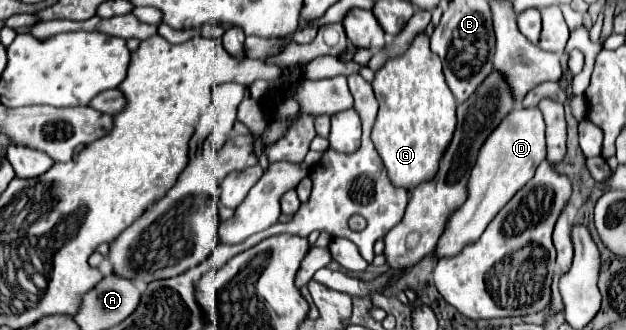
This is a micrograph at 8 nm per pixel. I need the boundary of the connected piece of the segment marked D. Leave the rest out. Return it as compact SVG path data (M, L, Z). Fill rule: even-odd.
M512 109L500 125L486 137L482 143L476 163L470 171L466 185L466 201L448 217L446 227L438 239L434 249L436 259L454 257L466 245L472 245L480 239L488 223L496 217L496 213L520 191L534 175L536 167L546 159L546 137L544 137L544 119L538 109Z

